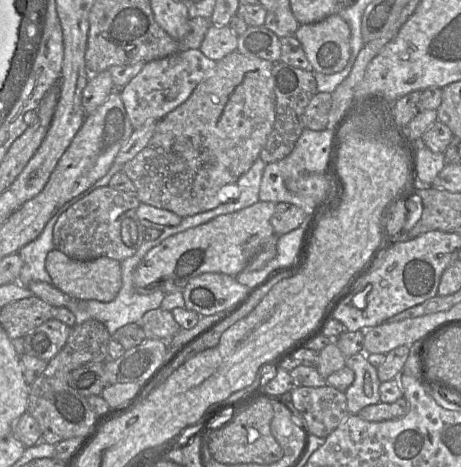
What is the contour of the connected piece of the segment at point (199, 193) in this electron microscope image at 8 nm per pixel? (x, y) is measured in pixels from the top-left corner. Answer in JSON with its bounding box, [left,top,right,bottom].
[121,51,273,218]

